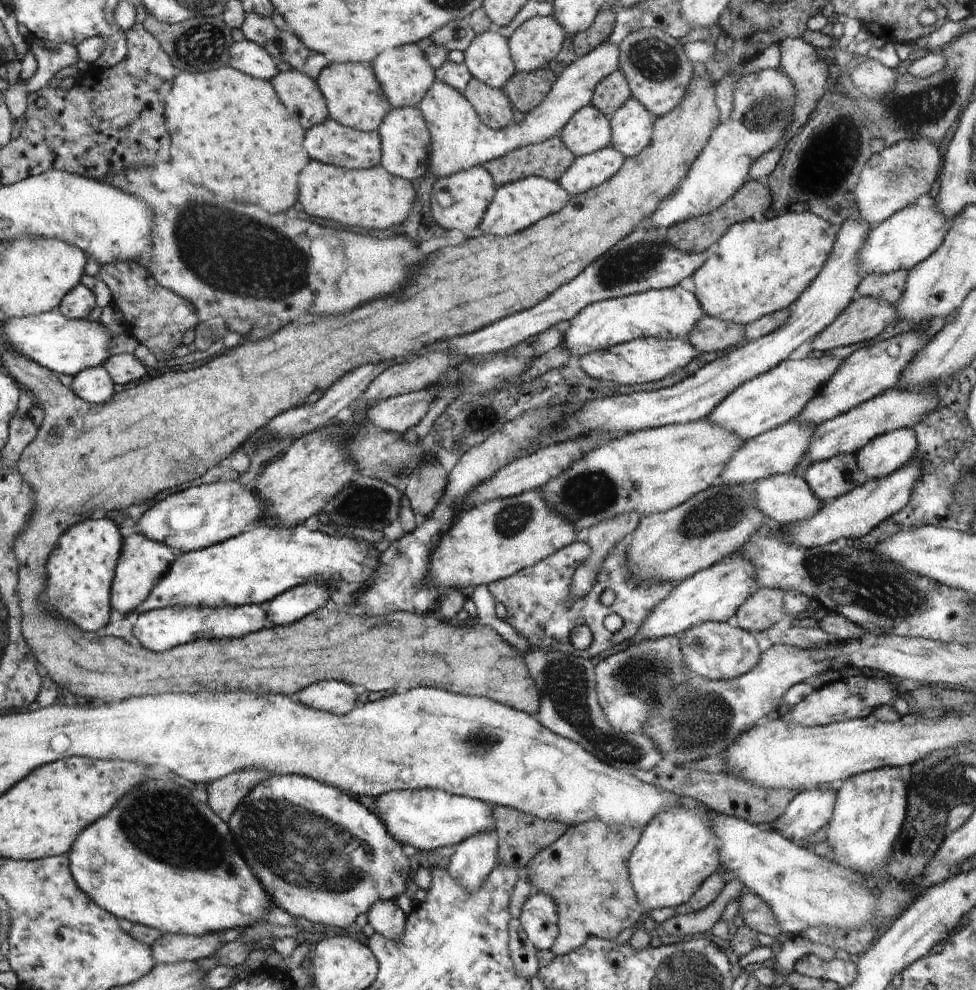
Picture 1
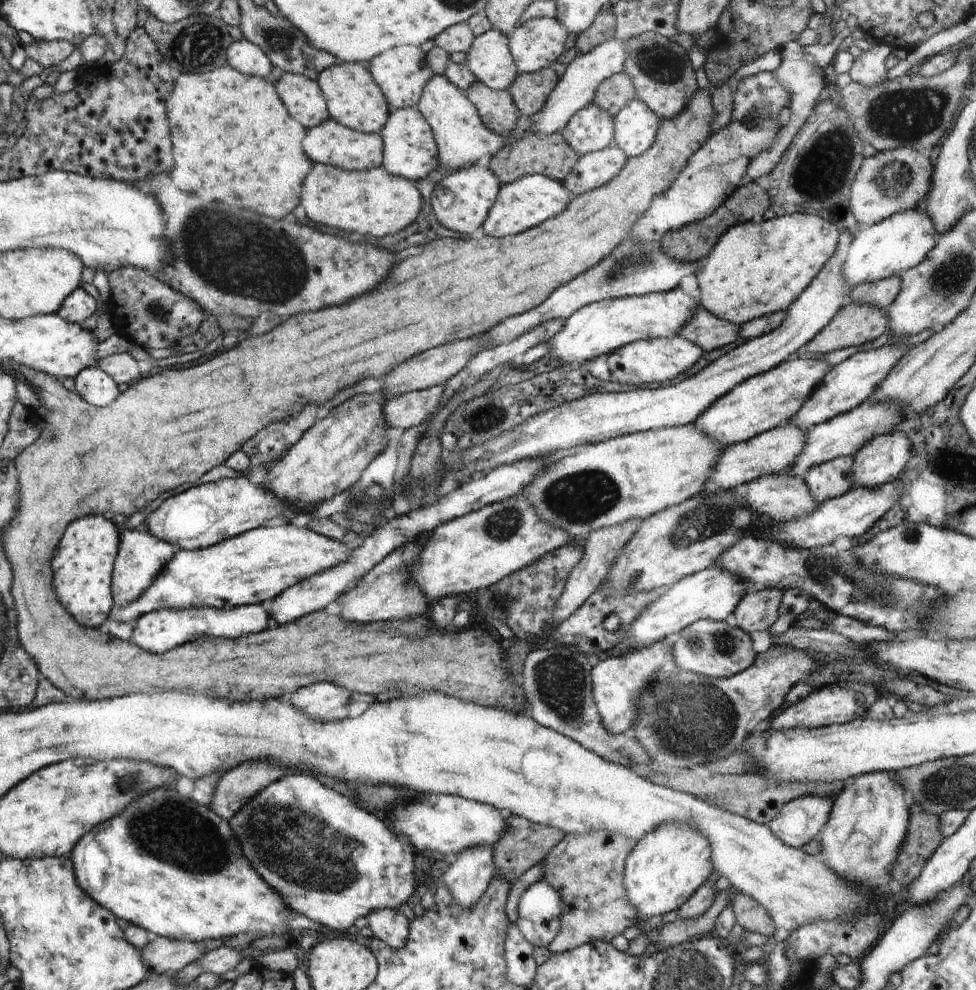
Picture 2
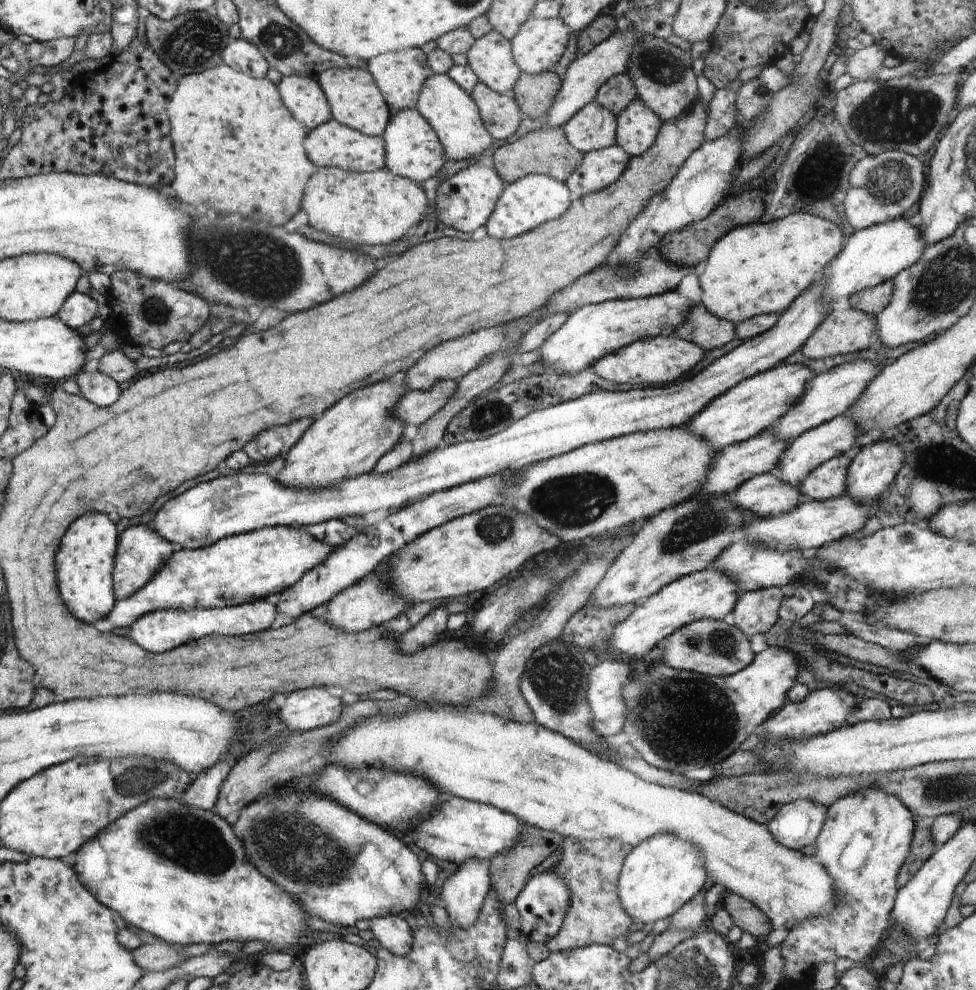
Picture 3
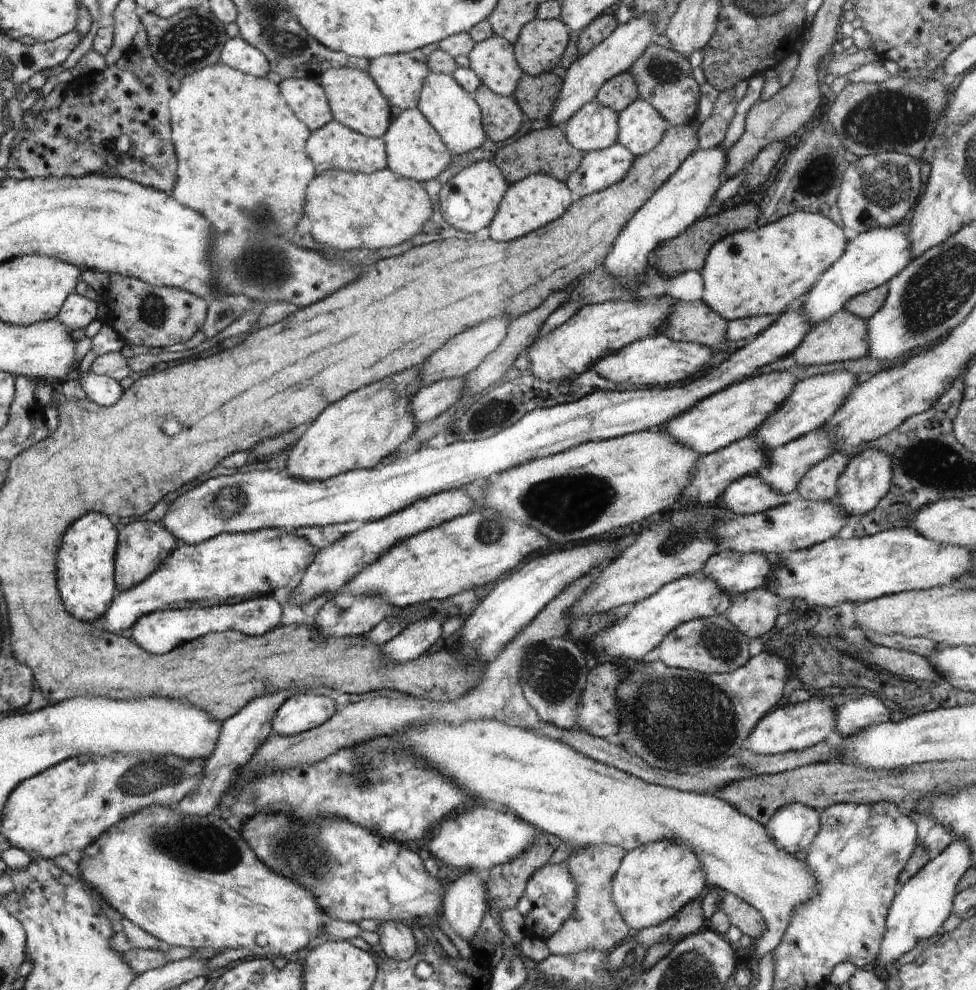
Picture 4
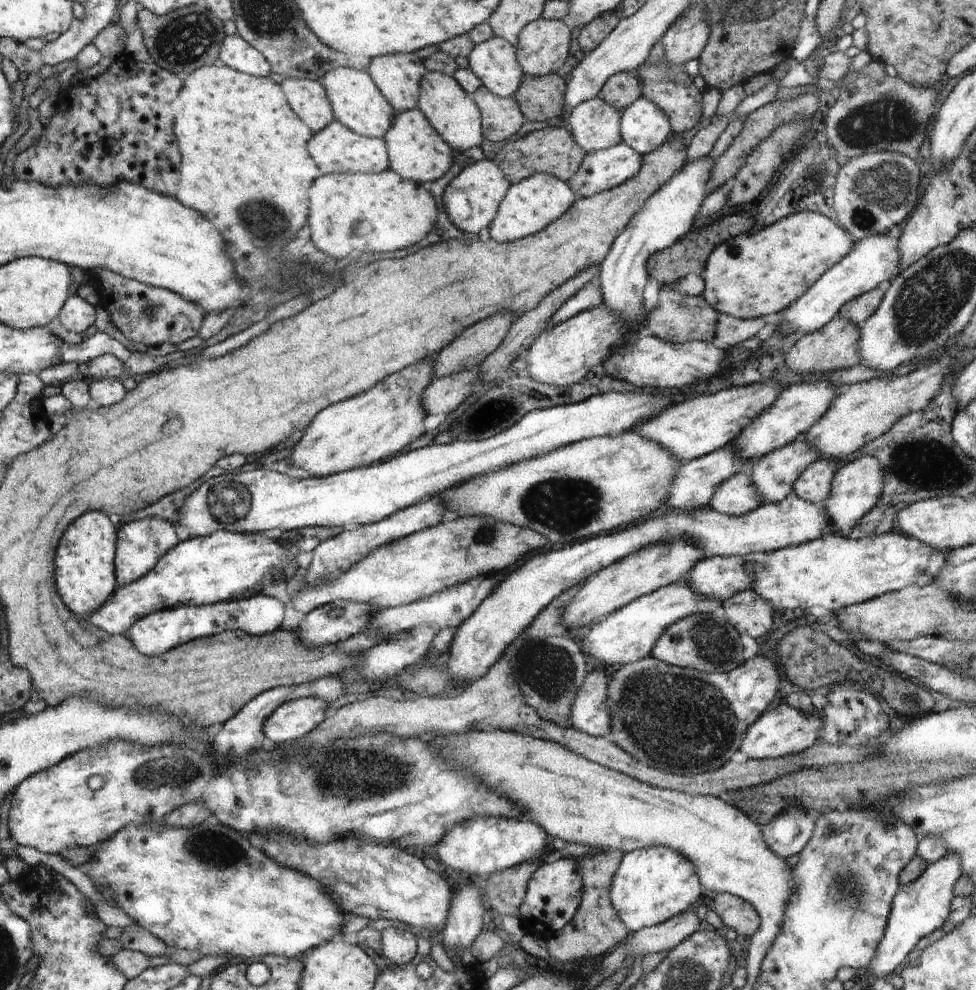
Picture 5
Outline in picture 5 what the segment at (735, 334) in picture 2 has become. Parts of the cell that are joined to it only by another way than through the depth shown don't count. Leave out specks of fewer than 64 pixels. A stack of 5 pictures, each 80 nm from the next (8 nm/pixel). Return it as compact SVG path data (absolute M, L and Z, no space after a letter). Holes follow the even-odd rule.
M678 290L659 292L657 306L646 314L645 332L663 341L685 343L688 341L715 341L715 328L719 313L704 300L704 297L686 295Z

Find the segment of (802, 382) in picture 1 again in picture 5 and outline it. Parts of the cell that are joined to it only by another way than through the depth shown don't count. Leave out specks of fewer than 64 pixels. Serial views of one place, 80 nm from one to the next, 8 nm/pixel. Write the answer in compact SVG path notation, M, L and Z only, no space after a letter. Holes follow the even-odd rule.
M767 380L703 395L697 394L678 404L670 404L656 417L638 425L634 430L646 439L655 440L655 443L667 448L681 462L689 461L732 444L747 425L774 404L783 390L778 381Z

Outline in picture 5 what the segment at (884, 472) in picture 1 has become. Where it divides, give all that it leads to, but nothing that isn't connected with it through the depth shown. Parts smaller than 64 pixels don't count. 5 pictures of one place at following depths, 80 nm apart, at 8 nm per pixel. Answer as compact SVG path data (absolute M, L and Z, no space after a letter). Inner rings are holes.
M861 456L853 461L843 461L833 476L830 496L822 503L832 530L840 534L841 531L851 529L866 512L870 512L876 506L883 491L883 478L881 462L875 456Z

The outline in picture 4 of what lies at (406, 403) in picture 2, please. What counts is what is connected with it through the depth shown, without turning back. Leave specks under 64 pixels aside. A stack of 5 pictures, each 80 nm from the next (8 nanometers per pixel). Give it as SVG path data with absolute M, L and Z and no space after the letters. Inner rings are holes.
M466 378L439 380L427 387L420 387L409 400L409 409L416 424L432 422L448 407L456 404L467 390Z

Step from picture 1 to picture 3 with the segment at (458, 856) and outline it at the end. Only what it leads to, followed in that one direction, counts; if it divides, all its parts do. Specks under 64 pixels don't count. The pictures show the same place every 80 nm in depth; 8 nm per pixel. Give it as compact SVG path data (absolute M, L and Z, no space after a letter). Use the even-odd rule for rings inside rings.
M466 859L443 884L440 899L450 920L460 926L476 920L485 896L492 890L489 866L487 860Z

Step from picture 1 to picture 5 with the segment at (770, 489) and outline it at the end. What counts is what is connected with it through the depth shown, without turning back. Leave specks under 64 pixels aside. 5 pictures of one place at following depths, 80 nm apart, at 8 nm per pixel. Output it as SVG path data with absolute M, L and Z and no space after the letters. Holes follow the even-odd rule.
M738 473L716 489L709 508L727 515L745 515L764 504L761 494L747 473Z

